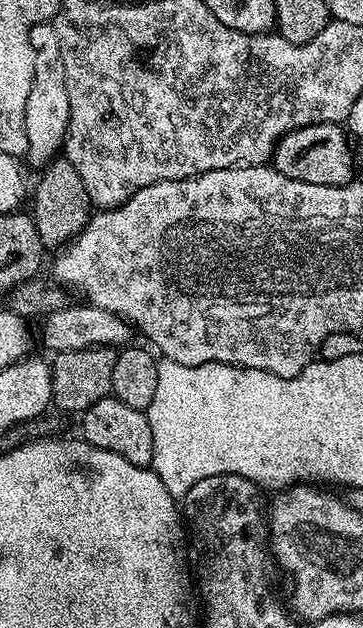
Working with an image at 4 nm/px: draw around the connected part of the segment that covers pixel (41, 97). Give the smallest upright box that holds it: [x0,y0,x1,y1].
[26,23,70,169]

